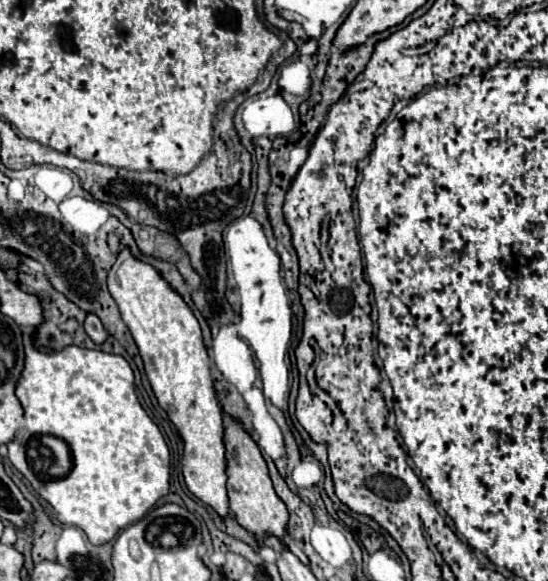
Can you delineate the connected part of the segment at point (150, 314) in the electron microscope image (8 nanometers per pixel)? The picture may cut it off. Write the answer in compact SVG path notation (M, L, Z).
M129 249L119 253L113 269L109 271L107 285L139 347L151 389L183 439L185 451L181 465L187 489L225 519L229 515L229 497L225 487L227 459L223 445L225 427L221 407L215 399L209 355L201 339L199 321L167 281L163 281L151 265L137 261Z

